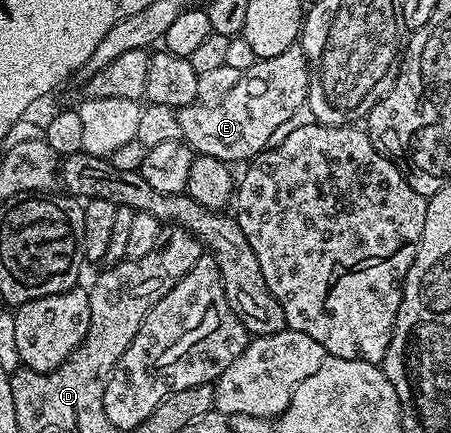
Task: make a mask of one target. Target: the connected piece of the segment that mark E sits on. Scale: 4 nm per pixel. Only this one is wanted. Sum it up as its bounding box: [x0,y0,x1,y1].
[178,46,313,165]

